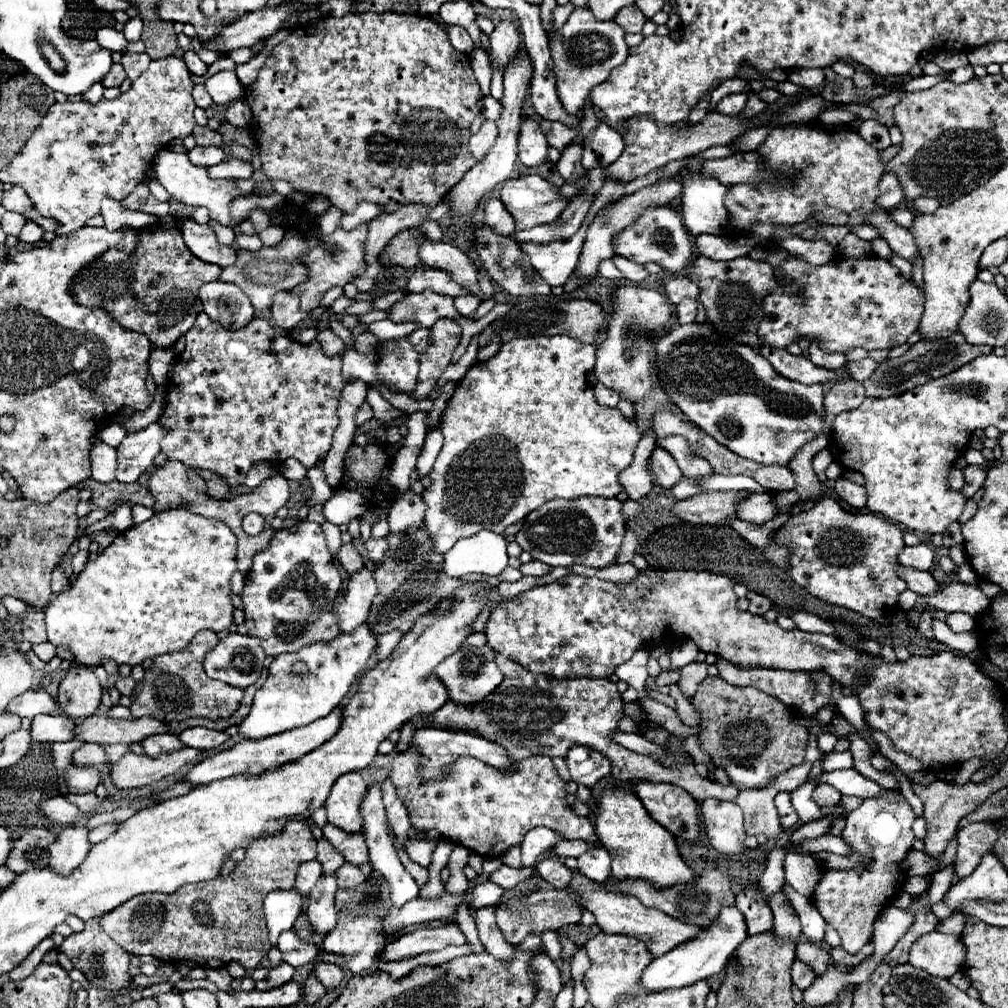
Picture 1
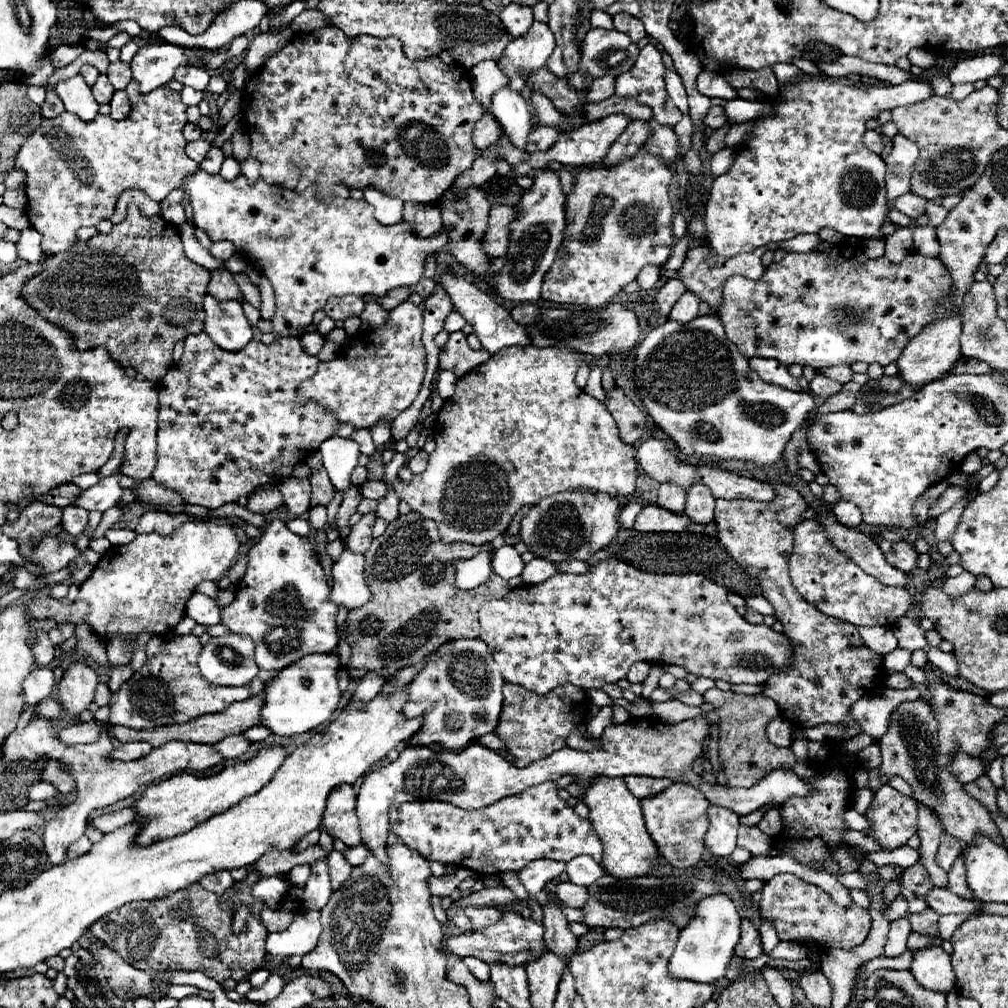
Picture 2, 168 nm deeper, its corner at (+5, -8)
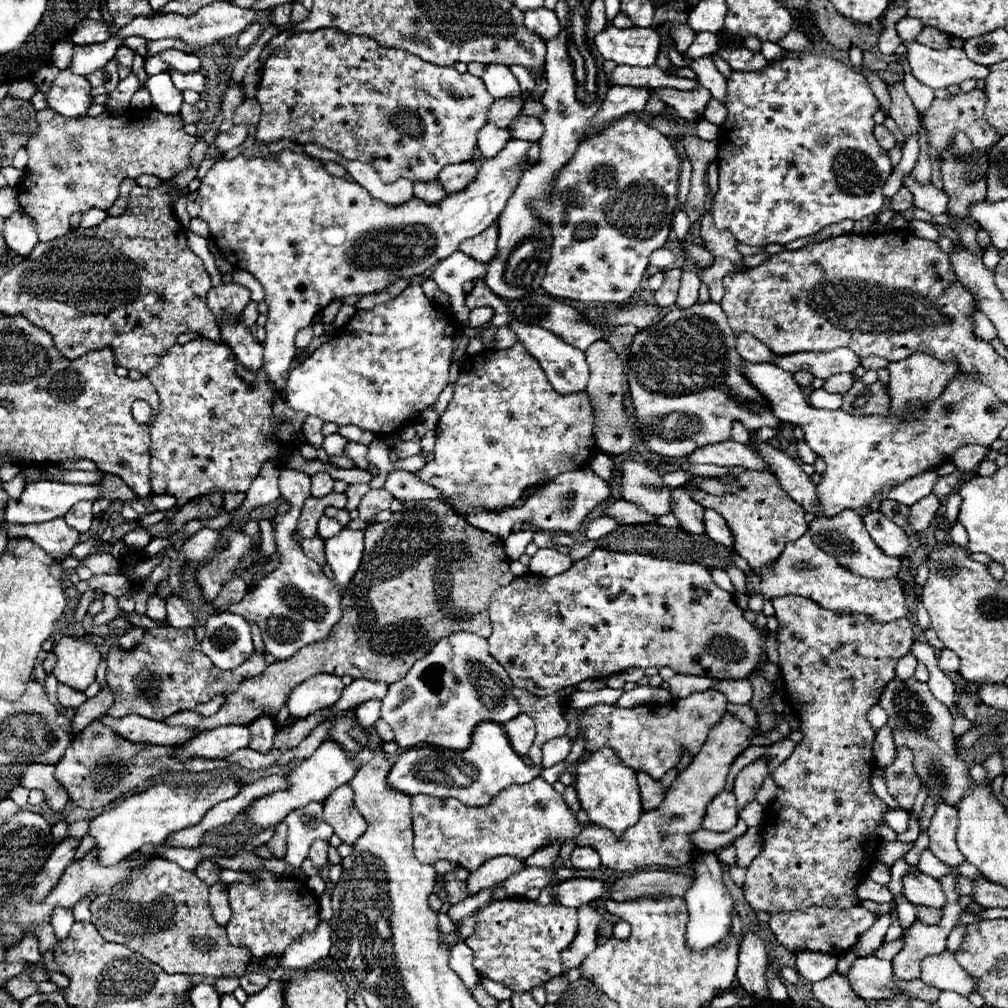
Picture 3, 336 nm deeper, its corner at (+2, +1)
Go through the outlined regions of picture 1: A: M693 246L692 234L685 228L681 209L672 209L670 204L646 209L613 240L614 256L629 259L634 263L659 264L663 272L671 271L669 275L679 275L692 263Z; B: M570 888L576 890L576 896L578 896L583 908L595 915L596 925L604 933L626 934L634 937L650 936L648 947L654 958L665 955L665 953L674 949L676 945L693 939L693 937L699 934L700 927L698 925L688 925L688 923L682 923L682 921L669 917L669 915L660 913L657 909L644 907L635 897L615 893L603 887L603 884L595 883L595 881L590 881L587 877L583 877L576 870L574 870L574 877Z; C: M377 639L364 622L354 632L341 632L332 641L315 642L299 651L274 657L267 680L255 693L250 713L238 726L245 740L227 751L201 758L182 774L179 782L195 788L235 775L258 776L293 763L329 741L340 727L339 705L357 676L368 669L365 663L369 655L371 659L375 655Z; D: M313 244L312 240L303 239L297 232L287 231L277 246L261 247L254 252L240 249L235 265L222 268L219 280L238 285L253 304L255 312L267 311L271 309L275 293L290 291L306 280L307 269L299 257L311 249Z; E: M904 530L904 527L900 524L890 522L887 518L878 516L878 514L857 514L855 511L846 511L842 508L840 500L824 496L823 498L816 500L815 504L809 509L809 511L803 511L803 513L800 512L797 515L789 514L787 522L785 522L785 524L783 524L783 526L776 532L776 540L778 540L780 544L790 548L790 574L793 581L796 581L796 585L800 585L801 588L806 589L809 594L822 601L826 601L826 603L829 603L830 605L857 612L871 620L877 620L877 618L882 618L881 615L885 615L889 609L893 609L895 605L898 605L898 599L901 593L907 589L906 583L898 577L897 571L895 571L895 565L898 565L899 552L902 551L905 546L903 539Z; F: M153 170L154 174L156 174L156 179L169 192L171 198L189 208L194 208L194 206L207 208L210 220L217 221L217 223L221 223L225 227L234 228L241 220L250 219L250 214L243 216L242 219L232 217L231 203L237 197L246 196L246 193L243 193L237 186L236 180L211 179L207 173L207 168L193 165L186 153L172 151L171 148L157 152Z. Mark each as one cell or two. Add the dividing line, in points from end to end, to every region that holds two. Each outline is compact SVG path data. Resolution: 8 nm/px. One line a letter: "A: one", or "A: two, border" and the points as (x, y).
A: one
B: one
C: two, border (338, 706), (326, 715), (302, 726), (279, 732), (276, 735), (245, 740)
D: one
E: one
F: one

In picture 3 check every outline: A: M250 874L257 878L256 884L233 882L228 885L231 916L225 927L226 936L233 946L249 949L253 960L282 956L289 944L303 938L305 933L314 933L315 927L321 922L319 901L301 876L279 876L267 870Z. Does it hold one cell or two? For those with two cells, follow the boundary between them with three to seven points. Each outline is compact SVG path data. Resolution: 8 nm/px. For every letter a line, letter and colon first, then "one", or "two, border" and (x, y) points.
A: one

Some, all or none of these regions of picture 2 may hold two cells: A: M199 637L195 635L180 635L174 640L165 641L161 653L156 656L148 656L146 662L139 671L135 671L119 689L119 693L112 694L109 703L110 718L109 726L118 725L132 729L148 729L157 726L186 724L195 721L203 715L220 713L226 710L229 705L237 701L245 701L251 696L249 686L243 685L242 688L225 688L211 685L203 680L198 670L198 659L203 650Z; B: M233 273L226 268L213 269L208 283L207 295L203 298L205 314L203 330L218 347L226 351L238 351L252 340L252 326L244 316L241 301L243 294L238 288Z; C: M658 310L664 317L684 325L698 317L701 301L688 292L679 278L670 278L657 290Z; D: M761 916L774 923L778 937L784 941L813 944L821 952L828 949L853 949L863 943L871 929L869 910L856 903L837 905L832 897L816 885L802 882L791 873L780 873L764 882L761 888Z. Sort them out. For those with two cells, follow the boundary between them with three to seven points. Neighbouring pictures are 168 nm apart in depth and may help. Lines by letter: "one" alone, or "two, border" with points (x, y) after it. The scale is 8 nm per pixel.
A: one
B: two, border (207, 294), (212, 294), (220, 300), (235, 299), (240, 302)
C: two, border (686, 289), (675, 301), (669, 310), (668, 316)
D: one

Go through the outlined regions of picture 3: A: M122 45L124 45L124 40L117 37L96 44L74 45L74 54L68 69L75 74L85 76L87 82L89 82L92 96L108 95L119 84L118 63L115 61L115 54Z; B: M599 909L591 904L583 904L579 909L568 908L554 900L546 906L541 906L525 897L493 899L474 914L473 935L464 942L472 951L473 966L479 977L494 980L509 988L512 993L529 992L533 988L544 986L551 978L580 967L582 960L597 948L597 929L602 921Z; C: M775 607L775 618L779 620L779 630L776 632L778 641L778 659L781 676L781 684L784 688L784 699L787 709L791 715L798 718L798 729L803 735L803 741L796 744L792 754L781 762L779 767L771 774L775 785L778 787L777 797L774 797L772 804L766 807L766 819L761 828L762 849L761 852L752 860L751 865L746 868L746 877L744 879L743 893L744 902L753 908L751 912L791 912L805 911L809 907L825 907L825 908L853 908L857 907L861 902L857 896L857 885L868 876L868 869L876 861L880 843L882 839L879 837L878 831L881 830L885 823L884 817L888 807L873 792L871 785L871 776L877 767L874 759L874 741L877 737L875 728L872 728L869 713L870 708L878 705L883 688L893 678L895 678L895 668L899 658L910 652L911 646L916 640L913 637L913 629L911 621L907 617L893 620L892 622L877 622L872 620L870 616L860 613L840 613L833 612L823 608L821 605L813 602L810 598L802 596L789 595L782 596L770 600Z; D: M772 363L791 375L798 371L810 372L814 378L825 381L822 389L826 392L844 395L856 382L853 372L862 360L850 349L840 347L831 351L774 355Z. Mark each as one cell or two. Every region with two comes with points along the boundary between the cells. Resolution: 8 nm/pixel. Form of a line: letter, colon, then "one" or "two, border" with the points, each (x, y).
A: two, border (114, 57), (99, 67), (85, 76)
B: two, border (578, 909), (576, 934), (570, 944), (560, 953), (564, 972)
C: one
D: two, border (852, 373), (837, 373), (831, 375), (825, 381)

